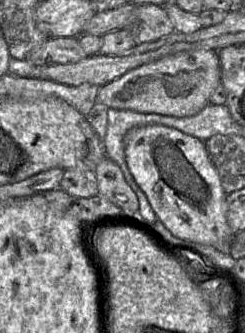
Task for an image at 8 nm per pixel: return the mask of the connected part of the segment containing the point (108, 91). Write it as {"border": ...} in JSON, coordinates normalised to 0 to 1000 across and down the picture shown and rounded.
{"border":[[[886,153],[743,156],[567,198],[412,258],[392,306],[465,327],[767,351],[853,312],[857,288],[898,249],[902,198]]]}

